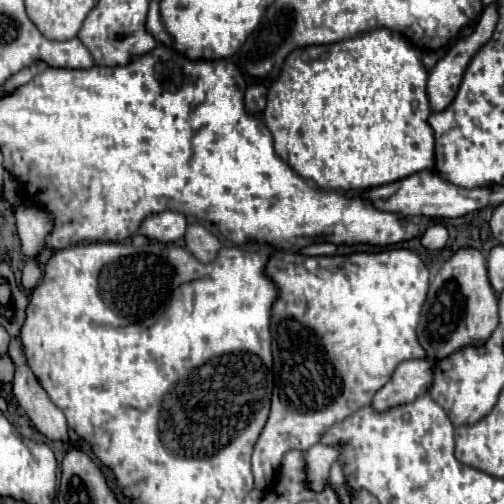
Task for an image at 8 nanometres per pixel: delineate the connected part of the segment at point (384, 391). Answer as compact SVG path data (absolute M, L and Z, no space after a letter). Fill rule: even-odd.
M424 359L402 361L392 373L390 381L376 391L372 407L376 411L402 405L424 395L432 385L432 365Z

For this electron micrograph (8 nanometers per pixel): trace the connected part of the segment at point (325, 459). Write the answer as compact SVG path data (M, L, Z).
M316 443L312 449L304 451L304 485L314 491L320 493L326 489L328 485L328 473L330 473L330 465L336 461L338 457L338 449Z

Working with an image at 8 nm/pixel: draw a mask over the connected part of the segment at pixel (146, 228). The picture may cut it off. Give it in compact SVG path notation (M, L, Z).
M162 211L152 217L146 217L138 229L140 235L148 239L156 239L162 243L174 243L184 237L188 229L188 221L182 213L174 211Z

